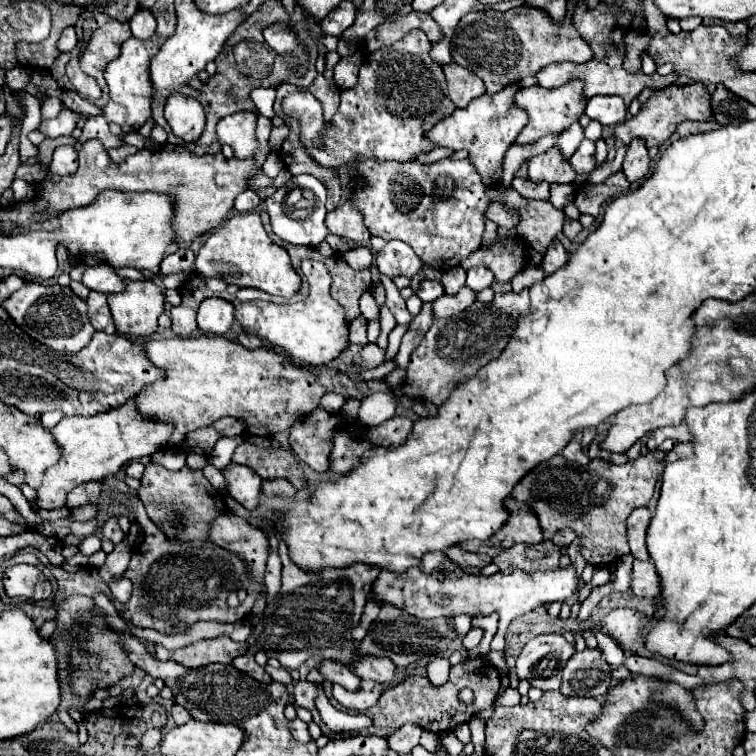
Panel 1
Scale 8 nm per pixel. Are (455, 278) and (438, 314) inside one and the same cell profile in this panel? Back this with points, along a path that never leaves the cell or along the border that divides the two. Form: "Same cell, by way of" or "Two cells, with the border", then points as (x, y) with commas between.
Two cells, with the border (445, 294), (456, 295), (456, 293), (459, 293), (461, 291), (461, 288), (463, 288), (463, 286), (466, 285)

